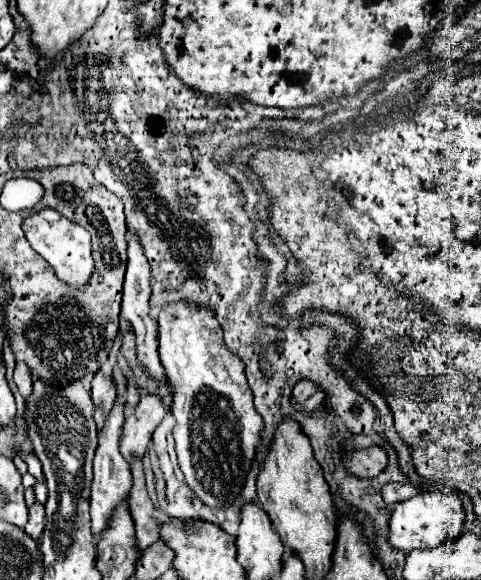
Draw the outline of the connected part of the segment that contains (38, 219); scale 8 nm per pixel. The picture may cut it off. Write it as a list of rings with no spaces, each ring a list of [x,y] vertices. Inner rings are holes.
[[[46,208],[46,210],[40,210],[32,216],[28,216],[22,224],[22,230],[24,230],[30,246],[54,266],[56,276],[60,276],[60,280],[64,280],[68,284],[76,284],[76,286],[80,286],[88,280],[88,276],[92,274],[92,254],[90,254],[88,230],[84,230],[76,222],[70,222],[68,218],[60,216],[52,208]]]

